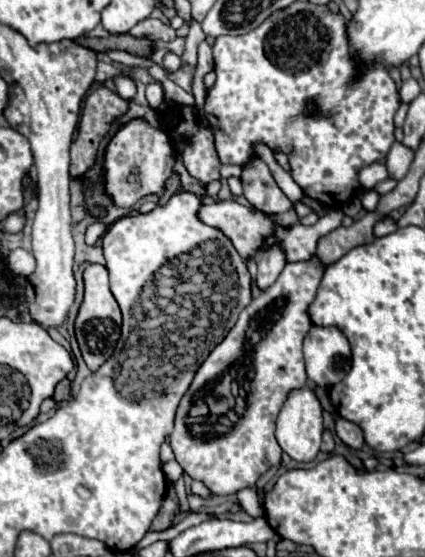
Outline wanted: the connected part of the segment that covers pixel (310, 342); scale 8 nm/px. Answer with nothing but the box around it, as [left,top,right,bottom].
[304,326,350,390]

